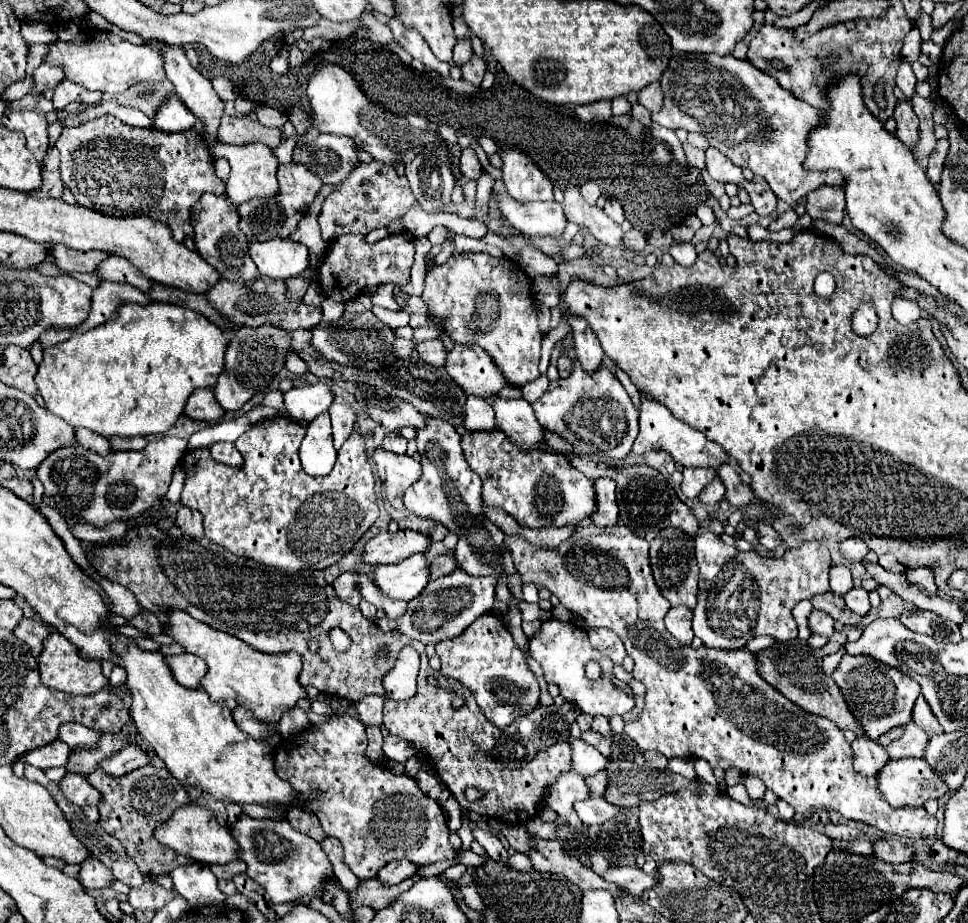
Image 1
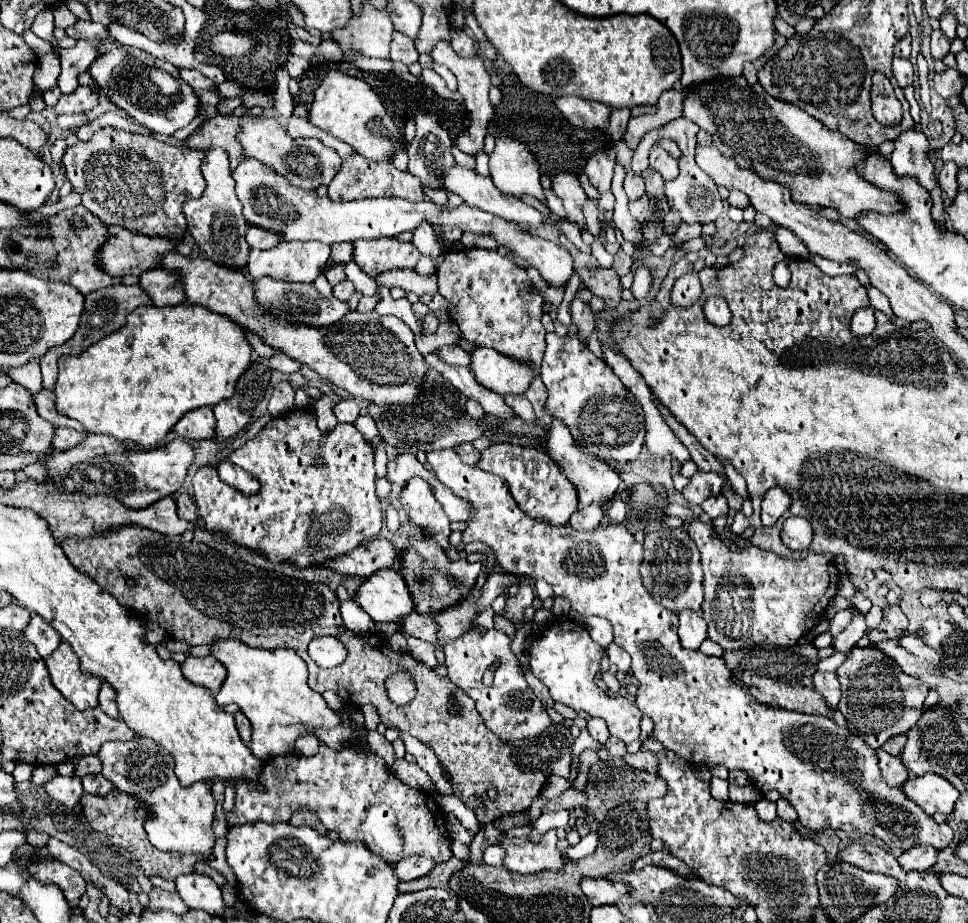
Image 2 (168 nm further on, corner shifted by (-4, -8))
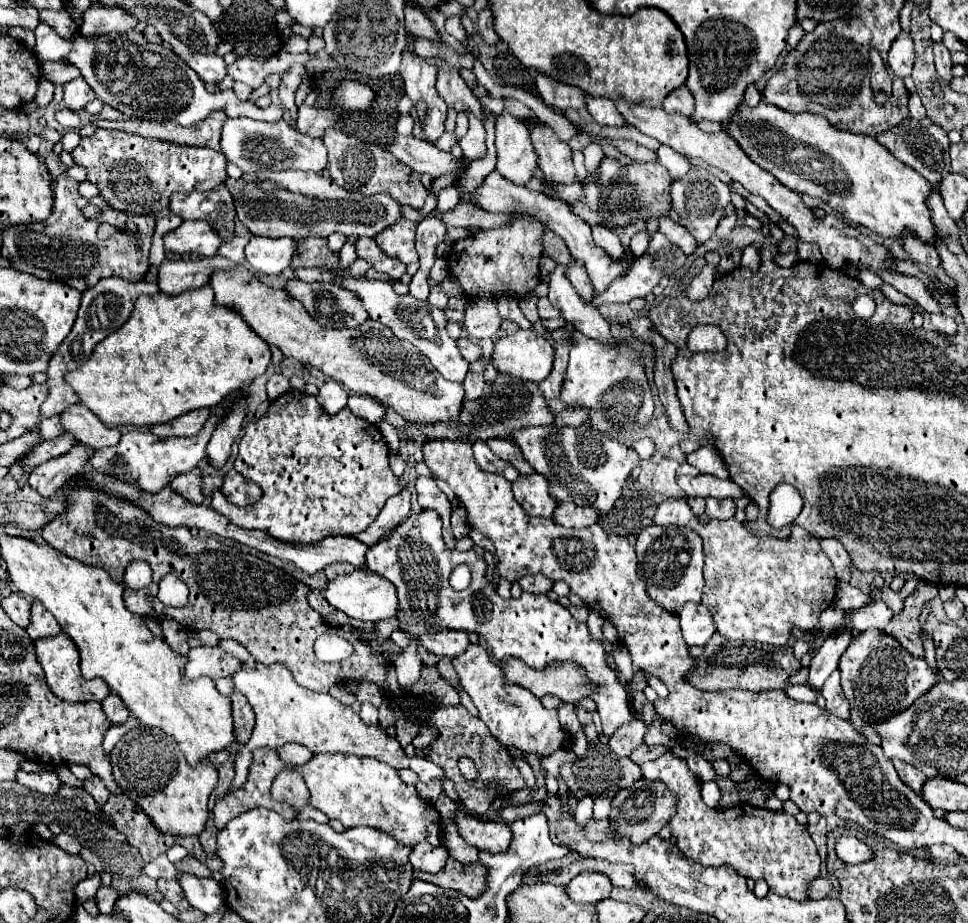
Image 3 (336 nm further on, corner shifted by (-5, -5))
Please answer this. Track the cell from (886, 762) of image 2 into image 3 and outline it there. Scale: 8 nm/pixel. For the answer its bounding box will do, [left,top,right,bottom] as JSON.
[892,761,928,795]

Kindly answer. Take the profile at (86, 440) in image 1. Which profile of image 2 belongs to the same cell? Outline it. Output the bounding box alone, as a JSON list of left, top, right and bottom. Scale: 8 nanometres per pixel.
[55,428,85,450]

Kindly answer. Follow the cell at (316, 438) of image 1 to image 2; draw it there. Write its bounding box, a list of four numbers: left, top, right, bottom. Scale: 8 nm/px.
[317,392,341,434]

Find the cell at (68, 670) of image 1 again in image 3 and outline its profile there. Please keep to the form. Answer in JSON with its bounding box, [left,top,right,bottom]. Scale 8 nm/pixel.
[34,633,110,703]

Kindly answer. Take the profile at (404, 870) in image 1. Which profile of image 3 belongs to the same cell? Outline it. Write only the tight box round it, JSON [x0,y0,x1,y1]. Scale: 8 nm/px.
[410,843,450,873]

